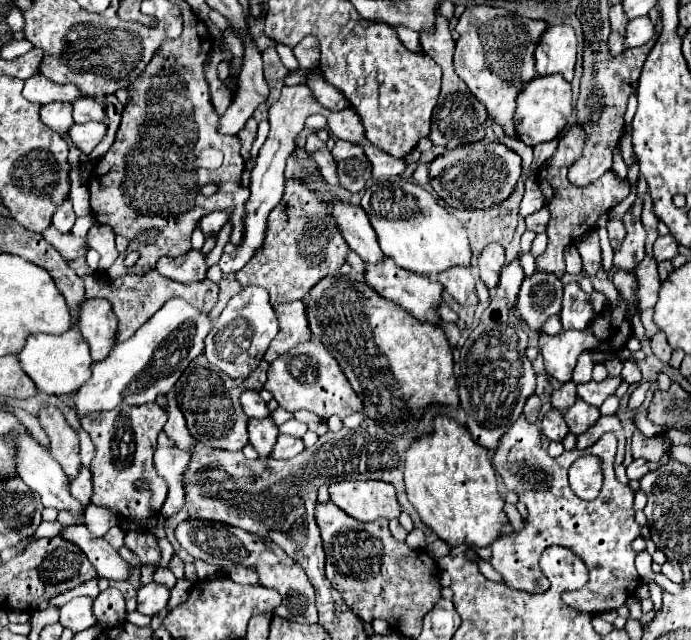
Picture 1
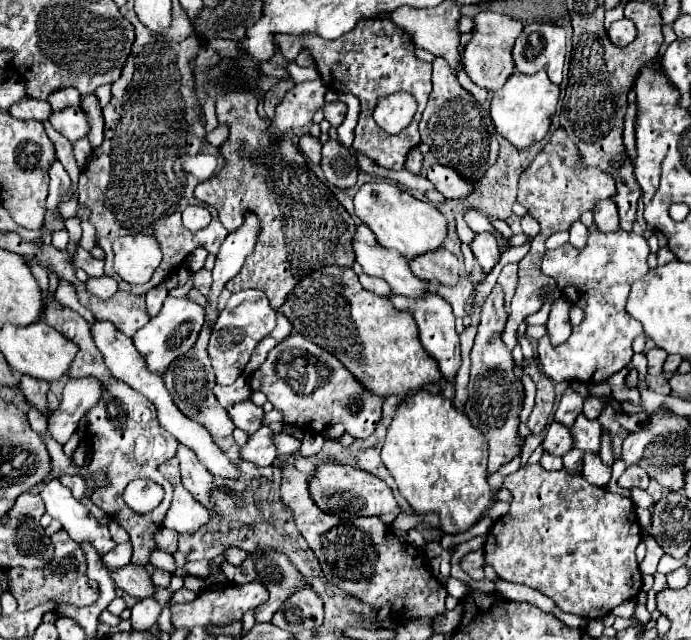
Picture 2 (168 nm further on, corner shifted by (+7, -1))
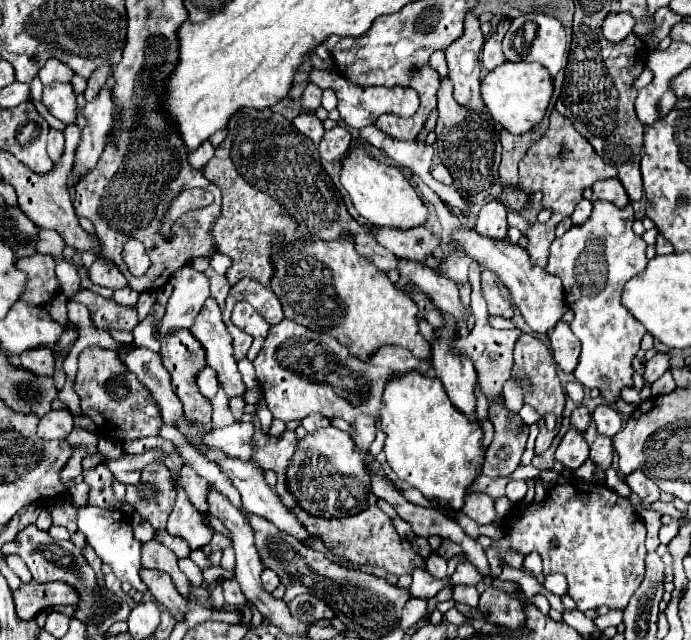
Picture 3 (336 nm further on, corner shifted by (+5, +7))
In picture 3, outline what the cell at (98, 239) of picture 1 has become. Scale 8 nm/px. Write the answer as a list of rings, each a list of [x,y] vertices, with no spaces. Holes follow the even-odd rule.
[[[119,288],[119,290],[113,290],[113,300],[119,302],[119,304],[127,304],[127,306],[135,306],[137,304],[137,298],[139,294],[131,288]]]

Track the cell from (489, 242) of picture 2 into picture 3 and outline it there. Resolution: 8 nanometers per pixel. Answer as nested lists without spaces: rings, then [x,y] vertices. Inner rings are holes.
[[[489,202],[481,208],[475,230],[481,236],[493,238],[493,240],[503,240],[507,236],[507,218],[505,216],[507,216],[507,208],[501,202]]]

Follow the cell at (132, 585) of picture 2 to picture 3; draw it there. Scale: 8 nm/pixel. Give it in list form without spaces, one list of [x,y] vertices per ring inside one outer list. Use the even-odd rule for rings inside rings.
[[[143,568],[139,574],[141,574],[141,580],[145,582],[147,590],[159,604],[163,604],[171,612],[179,612],[179,614],[185,614],[189,610],[185,598],[175,590],[175,586],[171,584],[171,576],[167,576],[167,572]]]

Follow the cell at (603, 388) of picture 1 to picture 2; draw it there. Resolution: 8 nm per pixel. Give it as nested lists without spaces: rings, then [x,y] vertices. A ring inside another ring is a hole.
[[[591,396],[591,398],[585,402],[583,414],[585,414],[589,420],[597,420],[603,408],[605,408],[605,402],[603,402],[603,400],[599,400],[599,398],[595,398],[595,396]]]

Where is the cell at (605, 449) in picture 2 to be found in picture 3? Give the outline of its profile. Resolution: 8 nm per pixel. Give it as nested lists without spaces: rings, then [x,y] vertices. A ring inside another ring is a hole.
[[[610,466],[606,472],[606,482],[605,485],[611,490],[615,490],[619,496],[623,498],[629,498],[631,495],[631,489],[627,486],[626,482],[623,479],[620,479],[617,471]]]

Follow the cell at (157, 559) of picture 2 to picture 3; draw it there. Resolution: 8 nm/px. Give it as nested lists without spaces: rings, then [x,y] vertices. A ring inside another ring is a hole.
[[[181,558],[181,560],[179,560],[179,570],[181,570],[195,586],[201,586],[201,568],[197,568],[189,558]]]

